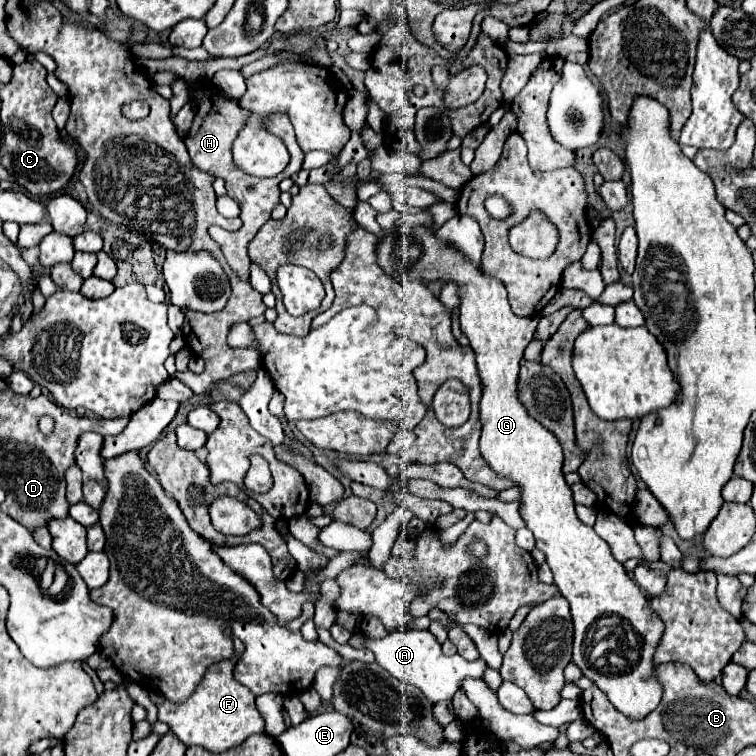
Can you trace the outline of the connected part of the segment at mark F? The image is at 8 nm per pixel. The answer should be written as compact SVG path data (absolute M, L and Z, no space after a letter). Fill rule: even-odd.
M227 659L209 667L193 695L183 703L167 701L157 705L158 720L165 721L183 745L201 745L211 753L223 753L241 745L247 737L263 733L265 723L255 707L255 695L233 679L233 663L233 659Z

